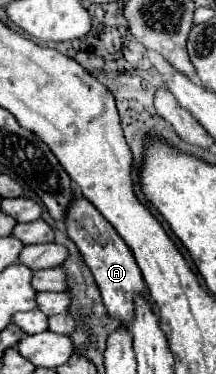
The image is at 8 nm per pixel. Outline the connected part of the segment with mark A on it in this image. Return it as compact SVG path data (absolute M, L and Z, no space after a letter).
M82 195L76 197L76 203L72 203L72 211L68 211L66 229L68 229L68 237L76 243L76 247L80 249L86 265L90 267L90 271L96 279L96 285L100 289L106 313L112 319L118 319L120 325L130 327L132 319L134 319L134 299L136 299L136 295L150 299L146 283L142 279L138 263L134 261L134 255L132 255L130 247L114 231L114 227L102 217L102 213Z

